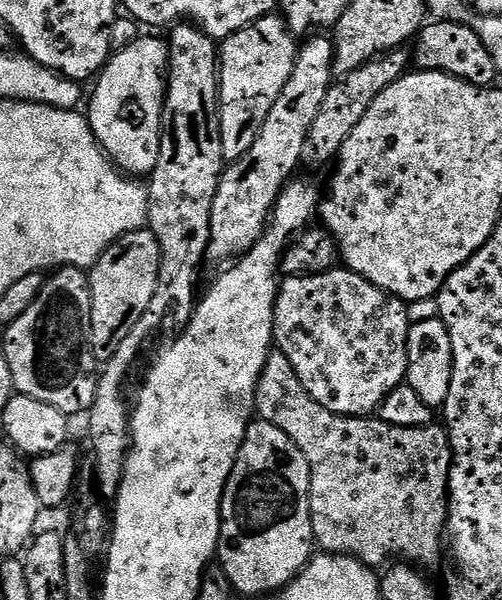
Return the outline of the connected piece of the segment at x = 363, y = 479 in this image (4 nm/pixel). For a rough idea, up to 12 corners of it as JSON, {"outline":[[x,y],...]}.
{"outline":[[272,352],[255,412],[301,448],[320,551],[445,546],[451,439],[321,408]]}

